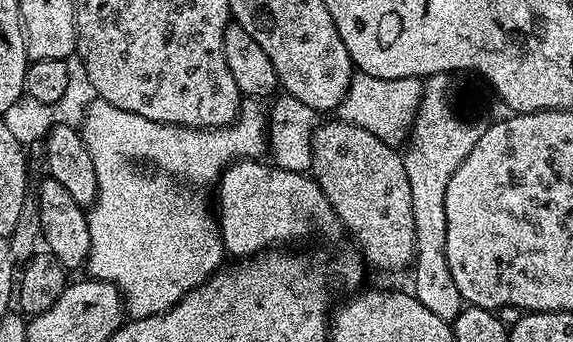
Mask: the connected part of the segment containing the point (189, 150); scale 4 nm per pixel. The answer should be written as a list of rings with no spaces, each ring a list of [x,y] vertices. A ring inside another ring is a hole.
[[[94,100],[87,108],[80,121],[80,133],[96,168],[98,191],[86,215],[90,251],[85,269],[89,277],[110,282],[121,290],[124,310],[130,318],[147,318],[171,310],[185,294],[204,284],[223,265],[222,231],[215,215],[214,218],[210,215],[198,186],[213,187],[230,163],[254,160],[267,153],[268,118],[263,107],[261,110],[258,106],[261,105],[257,101],[247,101],[231,126],[216,130],[193,130],[191,126],[144,120],[136,112],[117,110],[101,100]],[[146,162],[158,170],[142,170]]]

